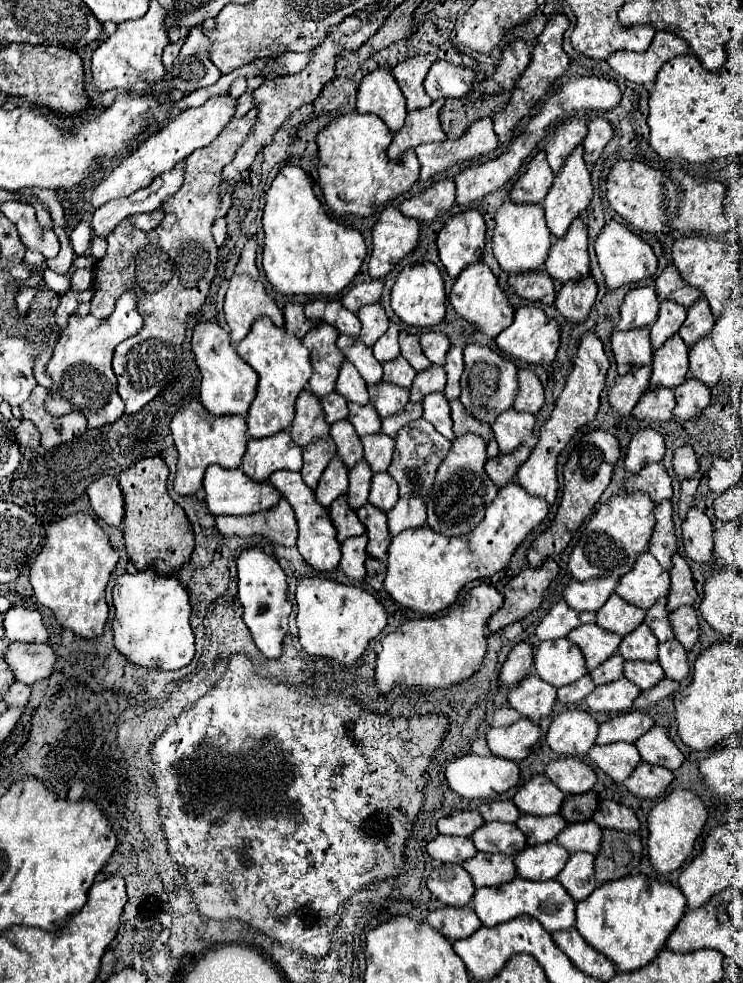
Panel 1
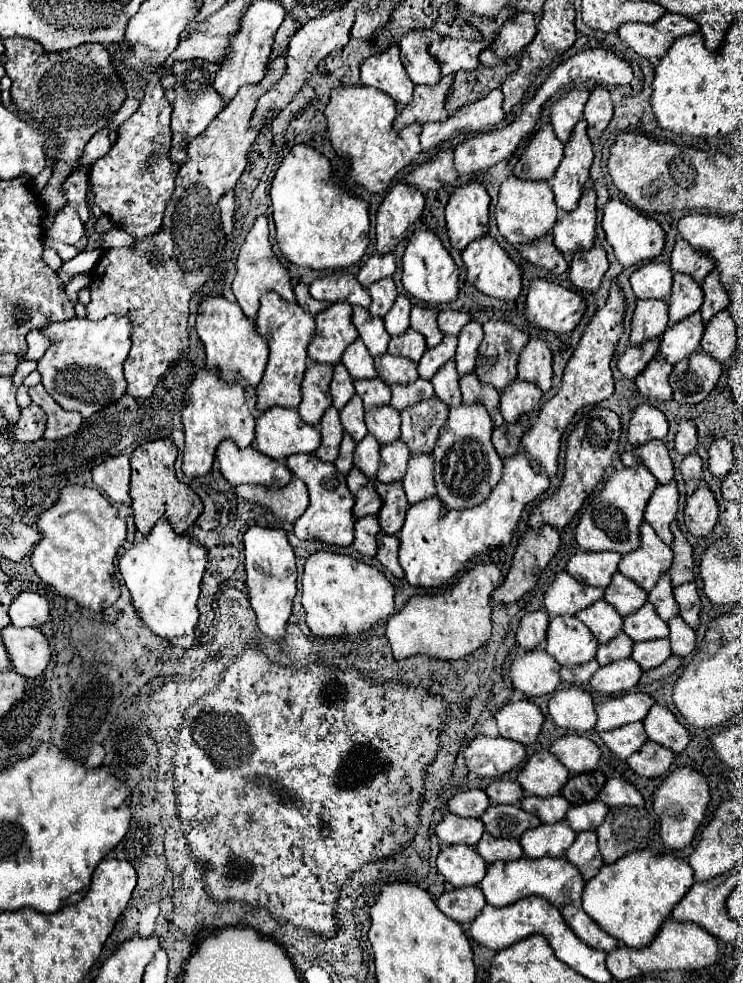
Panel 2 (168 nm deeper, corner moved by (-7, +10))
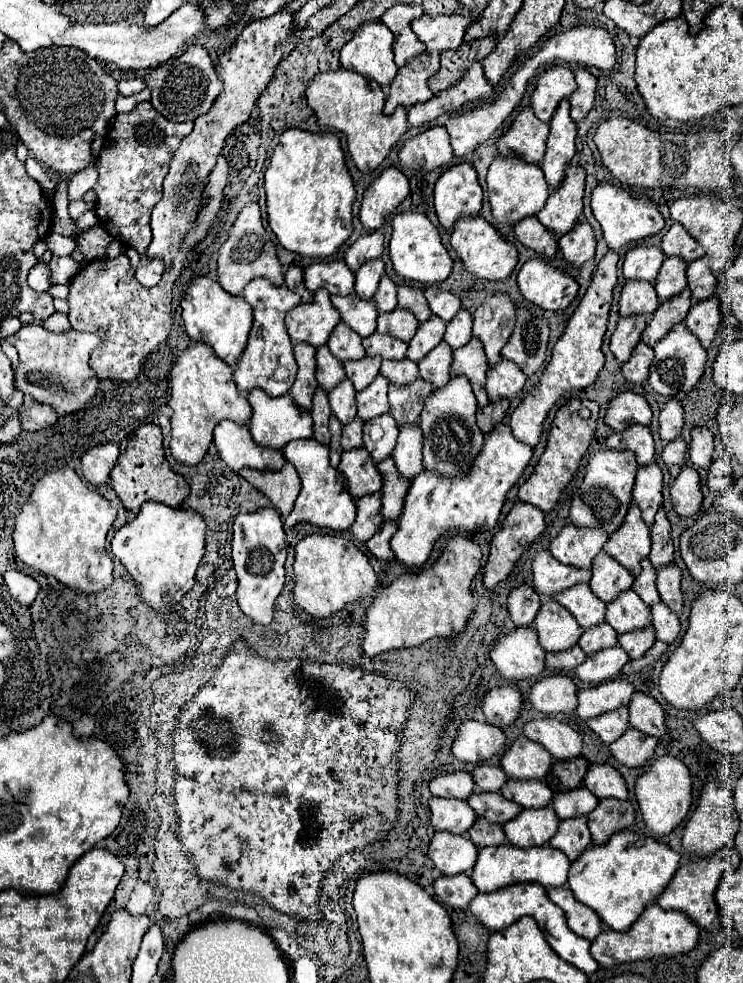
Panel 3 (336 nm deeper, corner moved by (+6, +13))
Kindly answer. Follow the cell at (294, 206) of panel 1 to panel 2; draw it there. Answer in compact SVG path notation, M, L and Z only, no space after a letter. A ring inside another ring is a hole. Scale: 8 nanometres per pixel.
M300 143L290 149L272 179L276 241L282 255L310 269L344 269L358 263L368 247L368 203L350 195L334 179L332 163L314 147Z

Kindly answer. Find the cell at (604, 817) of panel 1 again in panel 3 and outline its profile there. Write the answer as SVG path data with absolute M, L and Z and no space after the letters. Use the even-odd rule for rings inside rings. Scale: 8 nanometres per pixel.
M591 764L583 786L597 798L617 798L627 800L627 786L621 774L609 764Z

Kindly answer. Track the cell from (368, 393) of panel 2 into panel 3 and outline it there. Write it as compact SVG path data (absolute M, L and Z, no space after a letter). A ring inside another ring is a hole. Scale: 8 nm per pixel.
M365 356L363 360L349 360L343 366L345 366L347 378L353 382L355 390L361 392L361 390L365 390L377 378L379 364L381 364L381 360L375 360L375 358Z

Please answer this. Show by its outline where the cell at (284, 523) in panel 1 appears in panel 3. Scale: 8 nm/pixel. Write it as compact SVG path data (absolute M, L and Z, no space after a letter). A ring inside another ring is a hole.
M289 462L279 472L255 472L245 468L239 472L239 476L261 490L281 516L287 516L293 510L293 504L301 490L301 480Z

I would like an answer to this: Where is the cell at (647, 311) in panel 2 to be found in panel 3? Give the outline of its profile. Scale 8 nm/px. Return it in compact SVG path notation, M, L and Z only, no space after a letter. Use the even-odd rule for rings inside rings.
M627 280L621 292L619 300L619 316L627 318L633 314L651 316L659 306L657 292L653 284L647 284L645 280Z

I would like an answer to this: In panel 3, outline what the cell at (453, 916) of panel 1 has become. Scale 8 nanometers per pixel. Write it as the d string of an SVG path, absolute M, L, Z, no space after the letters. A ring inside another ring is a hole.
M465 874L441 876L439 880L435 880L433 886L437 900L449 908L467 908L469 902L477 896L477 888Z

